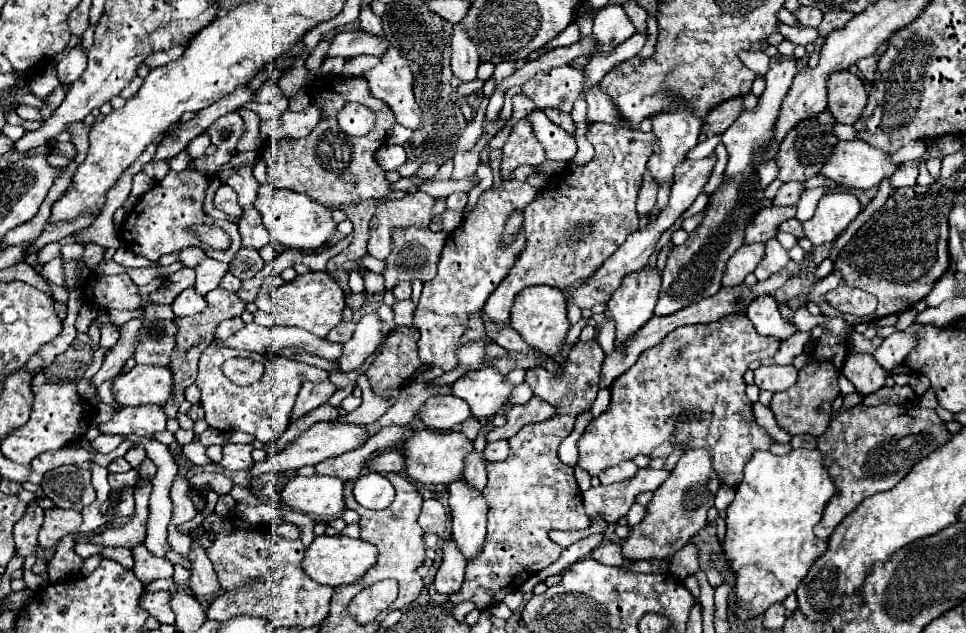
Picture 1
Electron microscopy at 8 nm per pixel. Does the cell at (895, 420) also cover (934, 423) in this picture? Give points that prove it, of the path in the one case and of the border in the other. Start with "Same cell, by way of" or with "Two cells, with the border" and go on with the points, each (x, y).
Same cell, by way of (915, 424)

